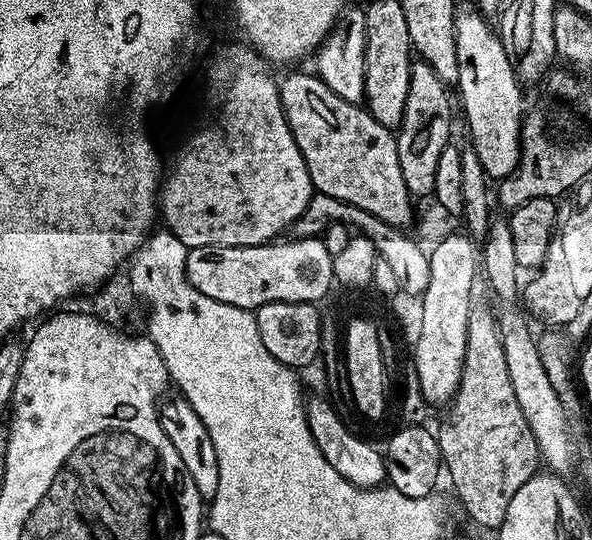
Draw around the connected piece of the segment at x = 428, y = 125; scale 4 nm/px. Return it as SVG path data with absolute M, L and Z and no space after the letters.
M422 60L411 63L411 79L409 80L409 96L405 100L405 116L401 120L396 137L396 148L400 158L401 173L405 178L408 191L416 199L434 195L433 183L437 176L437 164L441 161L441 152L452 141L451 138L451 98L447 95L448 87Z

